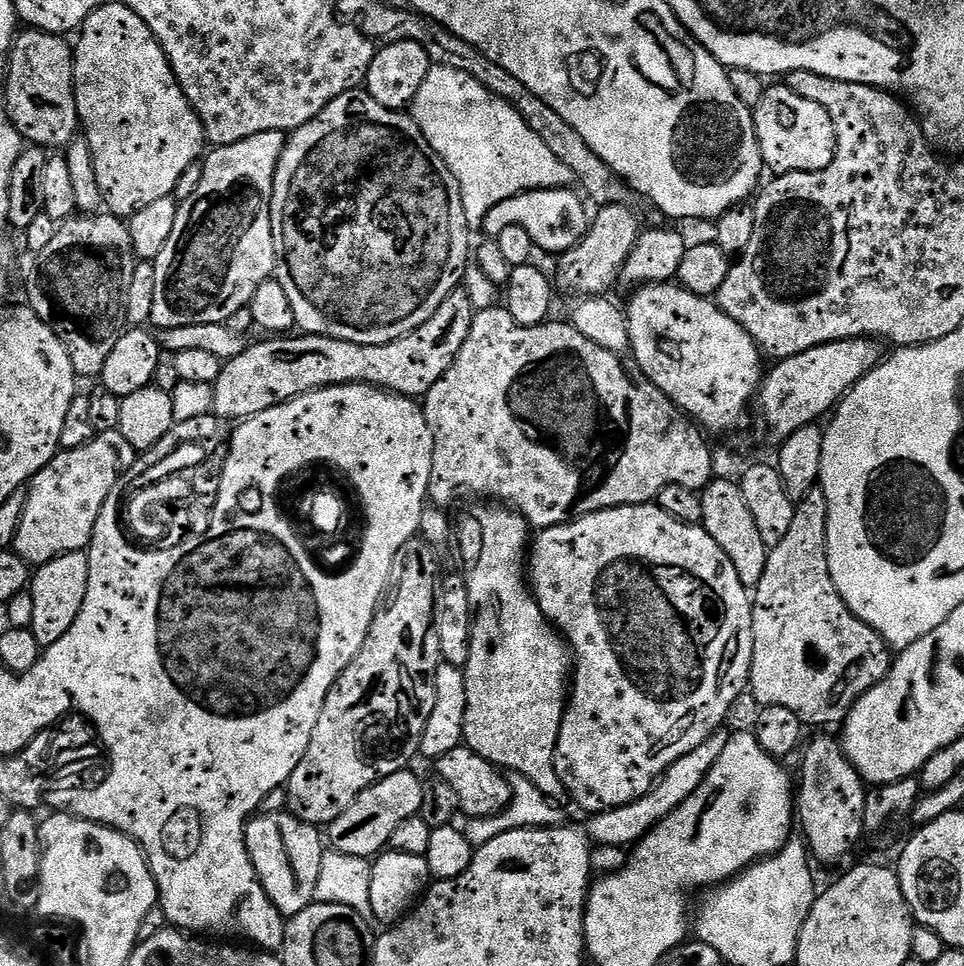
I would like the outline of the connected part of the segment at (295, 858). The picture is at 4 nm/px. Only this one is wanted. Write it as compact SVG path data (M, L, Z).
M287 810L265 812L253 815L245 824L244 841L260 885L281 916L297 916L314 903L318 870L322 870L322 858L326 851L325 837L317 825L302 822Z

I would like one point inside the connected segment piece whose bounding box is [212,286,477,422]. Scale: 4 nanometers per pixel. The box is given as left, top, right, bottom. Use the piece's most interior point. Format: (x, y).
(278, 369)

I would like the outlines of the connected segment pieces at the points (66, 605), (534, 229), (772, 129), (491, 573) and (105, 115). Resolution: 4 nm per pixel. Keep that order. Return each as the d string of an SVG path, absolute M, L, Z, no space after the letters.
M87 551L62 554L50 562L39 565L30 580L30 591L34 598L34 618L31 630L38 638L41 649L46 649L74 626L78 610L86 598L86 586L90 582L90 562Z
M568 186L539 188L533 192L523 192L514 198L506 198L506 202L498 202L498 206L490 210L490 214L484 215L483 235L495 238L509 226L522 226L526 234L538 238L538 248L541 253L543 251L556 252L555 254L568 252L588 232L590 211L588 212L589 205L585 197L579 191L571 192L564 187Z
M768 86L762 94L762 102L758 102L752 113L752 121L764 166L769 173L781 177L788 172L817 172L826 170L826 166L834 162L834 122L830 122L830 114L826 114L818 102L810 102L810 98L802 98L802 94L794 94L794 90L783 86Z
M476 502L469 512L464 512L460 516L460 525L458 523L454 528L455 543L460 543L460 556L464 559L464 569L462 575L464 585L468 587L470 594L470 606L472 607L472 641L470 642L470 658L464 667L464 677L466 678L466 722L464 723L464 744L474 754L486 758L492 764L501 770L507 770L509 773L524 776L534 784L547 798L553 802L559 801L559 796L565 795L562 782L556 773L556 763L554 754L556 753L556 743L558 734L562 726L564 709L567 705L570 695L570 673L574 668L574 660L570 655L570 649L563 636L557 629L548 623L548 619L542 614L535 596L532 594L529 581L526 579L526 549L530 544L530 525L519 512L507 507L501 506L496 502Z
M110 2L98 10L94 10L94 14L90 14L90 18L86 18L86 22L80 25L78 32L79 36L81 35L80 41L75 41L74 44L74 98L76 99L76 109L80 115L80 128L83 136L88 139L90 154L94 158L94 174L98 174L98 186L104 195L104 208L111 215L130 218L138 210L150 206L150 202L158 202L158 198L166 198L175 193L178 178L182 178L182 174L186 174L186 166L197 163L205 151L204 124L200 120L199 114L192 108L192 103L186 98L186 94L170 66L168 55L164 53L164 48L154 38L150 26L146 26L146 22L142 22L142 18L138 18L138 14L134 14L134 10L130 10L123 2Z

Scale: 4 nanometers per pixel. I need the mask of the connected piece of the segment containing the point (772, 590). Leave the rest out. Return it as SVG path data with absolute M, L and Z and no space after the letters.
M817 486L811 492L806 493L797 503L794 523L791 524L790 530L786 533L786 538L782 538L782 542L778 542L778 546L770 549L768 561L766 562L766 570L762 574L762 582L758 582L758 586L754 589L754 599L752 602L752 637L754 638L754 650L752 651L752 665L750 666L750 674L748 675L750 696L752 692L753 698L758 702L757 705L766 708L770 706L786 706L786 710L794 710L794 714L798 714L798 718L805 726L812 726L812 724L843 725L844 721L848 718L849 710L856 705L856 700L862 698L862 694L866 694L866 690L870 690L878 682L882 682L884 675L892 669L892 661L894 659L893 649L889 648L888 643L870 625L858 619L848 609L846 602L838 594L838 590L830 578L827 546L828 503L824 497L823 490Z

